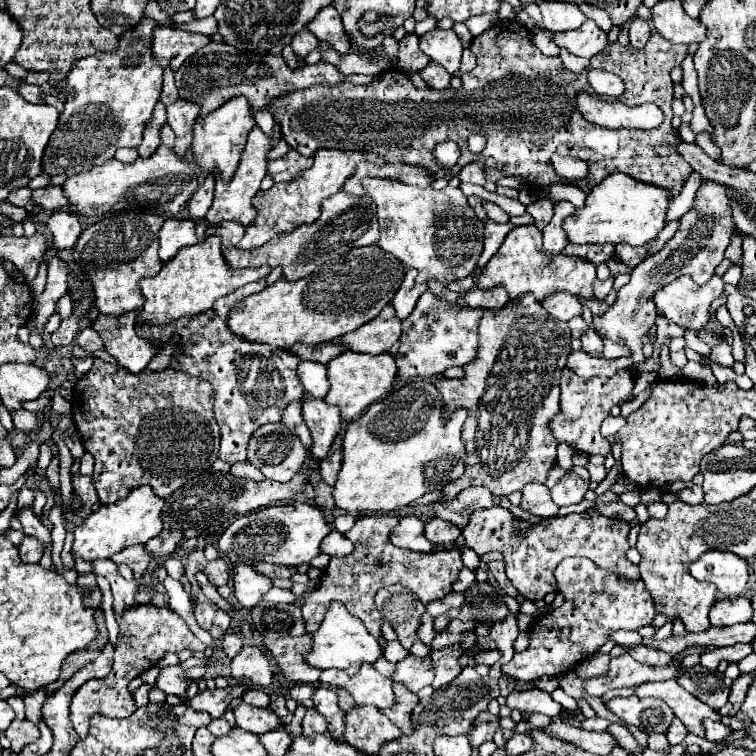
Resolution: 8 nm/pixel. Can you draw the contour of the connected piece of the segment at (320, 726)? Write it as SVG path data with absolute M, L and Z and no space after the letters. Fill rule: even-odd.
M308 709L302 719L302 735L310 737L314 733L326 733L326 731L328 731L328 721L316 709Z

